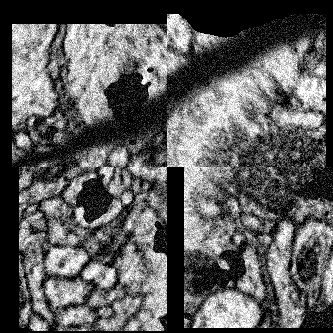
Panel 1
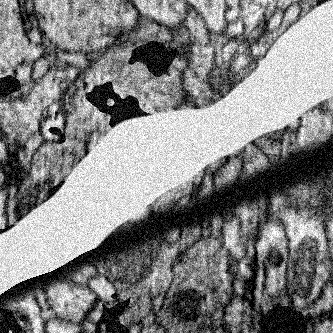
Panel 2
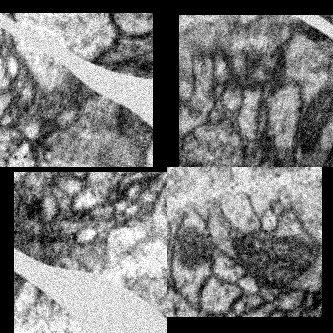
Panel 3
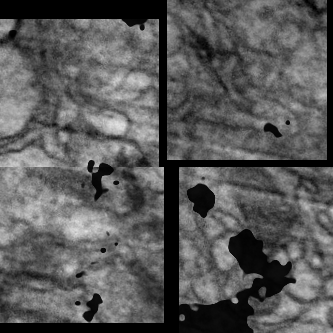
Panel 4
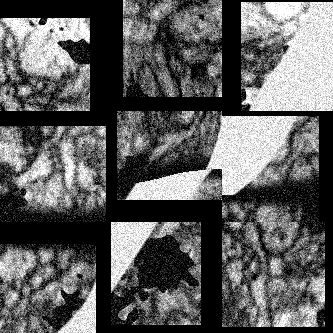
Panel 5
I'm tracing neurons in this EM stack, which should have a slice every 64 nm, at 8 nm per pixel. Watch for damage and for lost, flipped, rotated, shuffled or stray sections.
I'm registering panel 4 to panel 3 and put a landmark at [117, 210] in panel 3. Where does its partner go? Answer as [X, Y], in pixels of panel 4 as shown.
[219, 49]

